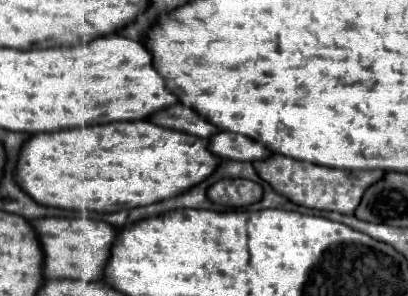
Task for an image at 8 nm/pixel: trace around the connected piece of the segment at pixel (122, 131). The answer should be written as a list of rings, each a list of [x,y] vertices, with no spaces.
[[[120,121],[32,135],[22,147],[16,181],[36,203],[72,211],[112,213],[178,197],[208,179],[222,161],[222,157],[208,149],[208,139],[200,139],[176,129],[166,129],[152,121]]]

